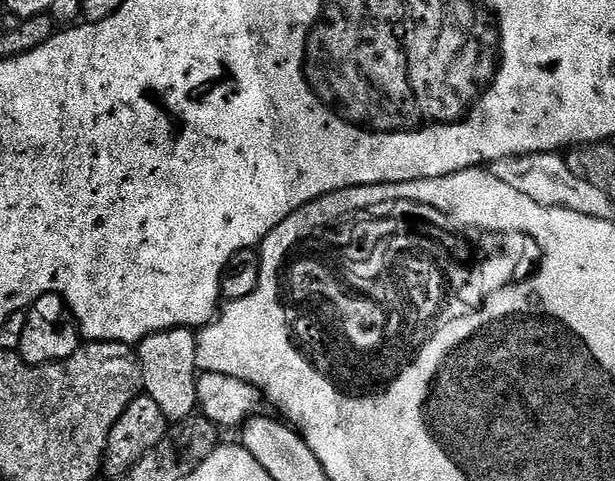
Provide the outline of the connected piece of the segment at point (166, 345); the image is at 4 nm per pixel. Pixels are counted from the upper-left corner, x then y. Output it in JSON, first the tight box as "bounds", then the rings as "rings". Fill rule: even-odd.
{"bounds":[137,328,197,424],"rings":[[[186,328],[167,329],[144,337],[137,346],[143,392],[158,404],[169,424],[176,424],[197,412],[196,333]]]}

